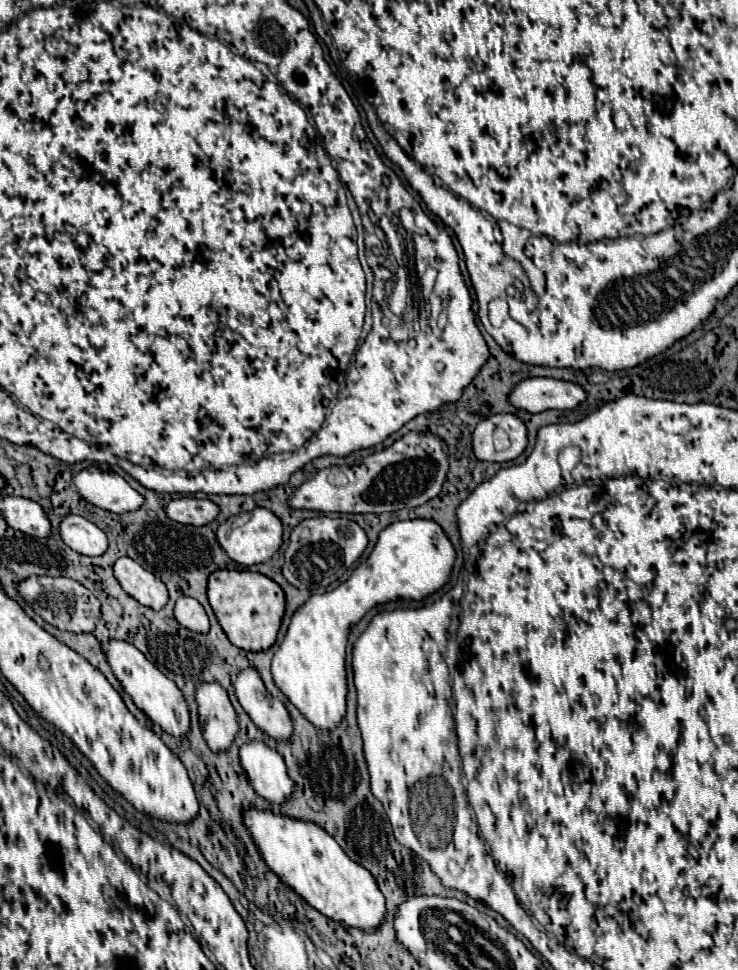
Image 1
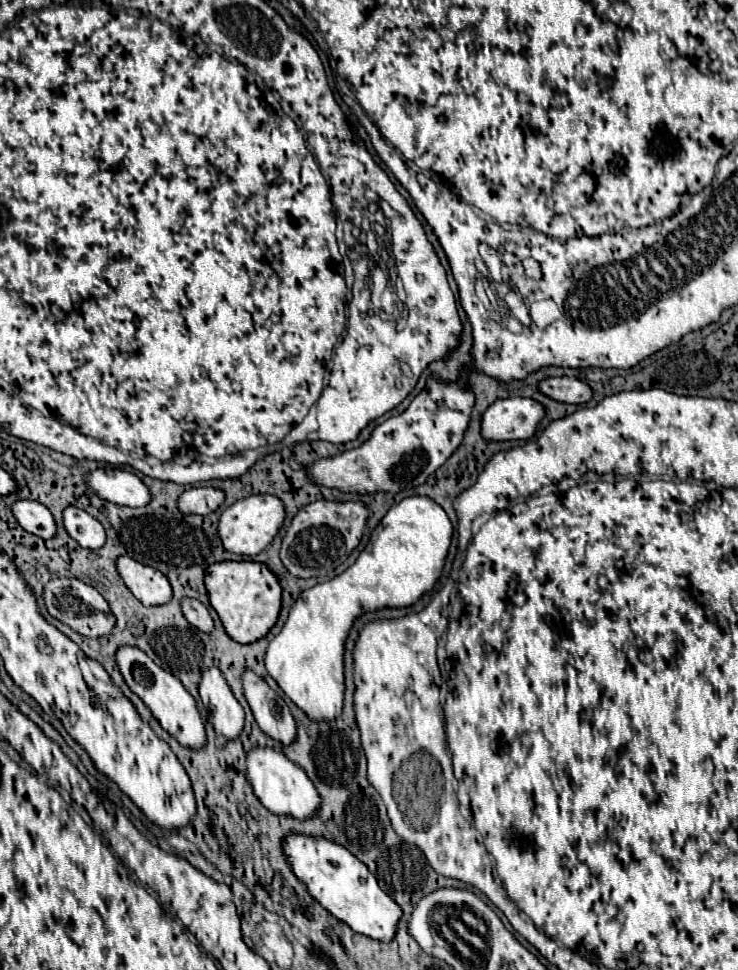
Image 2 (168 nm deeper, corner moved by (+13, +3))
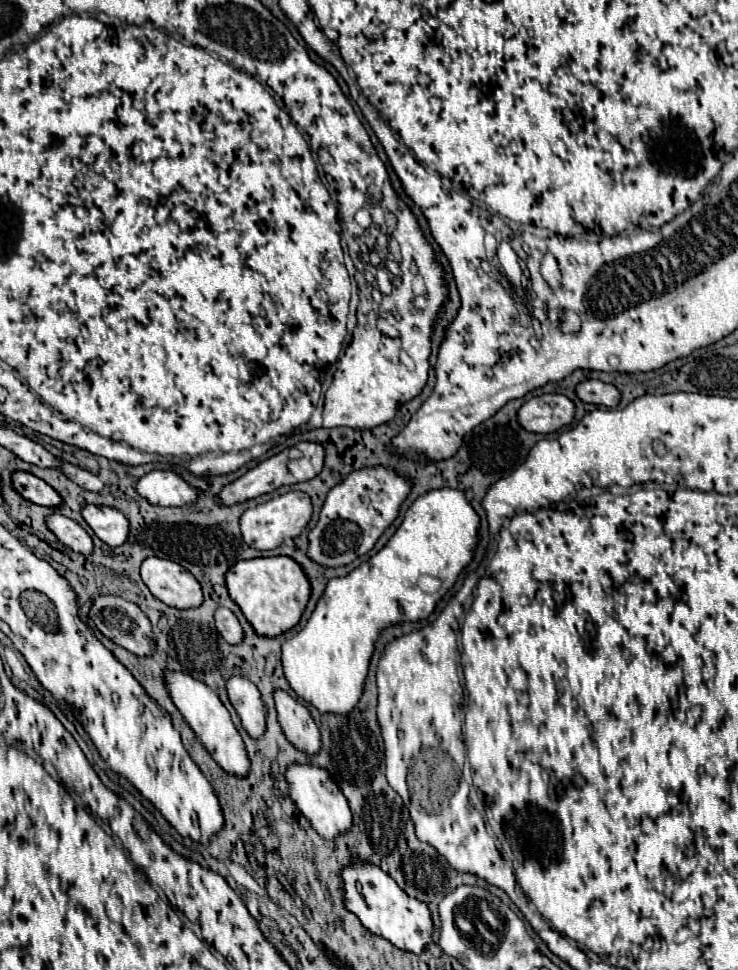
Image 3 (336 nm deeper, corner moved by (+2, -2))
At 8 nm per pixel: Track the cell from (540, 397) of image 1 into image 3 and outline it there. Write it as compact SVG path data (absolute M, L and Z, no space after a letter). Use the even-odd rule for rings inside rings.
M586 380L576 386L576 394L580 400L596 406L614 408L620 402L620 390L614 384L606 384L600 380Z

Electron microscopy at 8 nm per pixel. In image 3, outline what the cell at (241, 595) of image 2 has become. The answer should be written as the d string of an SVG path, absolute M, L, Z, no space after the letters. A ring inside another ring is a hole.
M266 556L236 562L226 574L226 584L230 598L242 608L248 622L262 636L280 636L298 624L308 600L310 600L310 580L302 566L290 556Z

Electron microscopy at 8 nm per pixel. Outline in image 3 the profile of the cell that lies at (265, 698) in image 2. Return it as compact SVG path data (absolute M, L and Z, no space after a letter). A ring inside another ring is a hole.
M276 690L274 692L278 722L286 734L286 738L308 756L318 754L322 742L320 742L320 730L310 716L308 708L302 706L298 700L294 700L288 692Z

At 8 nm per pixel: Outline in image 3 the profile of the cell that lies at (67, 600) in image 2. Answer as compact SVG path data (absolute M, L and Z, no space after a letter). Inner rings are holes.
M98 596L90 610L98 630L118 646L136 656L152 656L156 640L148 616L134 604L118 596Z

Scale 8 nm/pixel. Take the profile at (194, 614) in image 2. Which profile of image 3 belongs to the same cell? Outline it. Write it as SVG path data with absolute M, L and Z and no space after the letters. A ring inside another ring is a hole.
M218 608L218 612L216 612L216 628L218 628L218 632L222 634L222 638L228 644L240 644L242 638L244 638L244 630L242 630L238 618L228 608Z

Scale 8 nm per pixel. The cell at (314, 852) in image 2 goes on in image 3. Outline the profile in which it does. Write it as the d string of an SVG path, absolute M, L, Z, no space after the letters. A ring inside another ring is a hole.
M350 864L342 870L342 882L346 890L346 908L354 912L362 926L372 934L386 938L394 946L420 954L432 942L432 916L424 902L408 896L386 872L372 864Z

